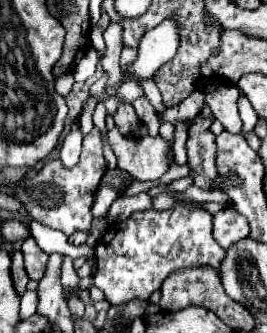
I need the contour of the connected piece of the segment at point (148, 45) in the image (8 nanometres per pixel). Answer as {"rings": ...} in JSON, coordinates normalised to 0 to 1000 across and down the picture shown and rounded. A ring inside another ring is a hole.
{"rings":[[[629,51],[524,117],[517,165],[502,189],[487,189],[457,219],[457,249],[502,231],[524,243],[562,243],[614,189],[652,177],[667,141],[674,141],[667,51]]]}

